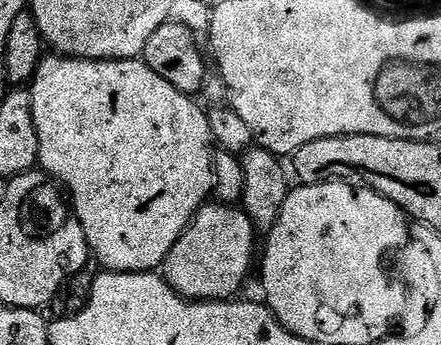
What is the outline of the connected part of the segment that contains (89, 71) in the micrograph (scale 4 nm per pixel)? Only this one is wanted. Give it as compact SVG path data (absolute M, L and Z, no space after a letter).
M50 54L42 59L28 88L32 98L32 118L36 122L36 138L40 138L38 163L41 171L51 178L57 178L68 193L73 215L82 223L86 241L93 259L99 260L108 272L153 272L161 269L164 258L172 246L190 227L194 216L202 205L211 199L214 190L214 154L216 145L214 135L208 126L208 115L203 105L187 93L176 90L172 82L164 82L156 70L148 67L145 60L75 60L72 56Z

